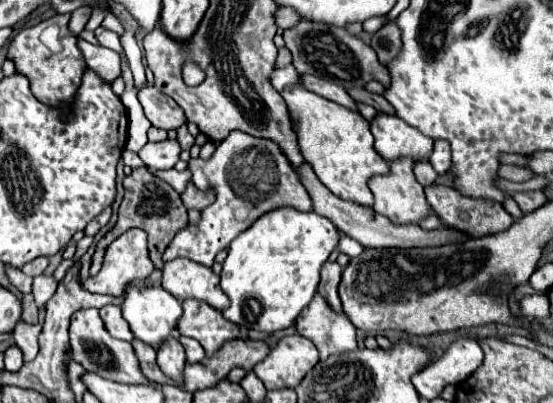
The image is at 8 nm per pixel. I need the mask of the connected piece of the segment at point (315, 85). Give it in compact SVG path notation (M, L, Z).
M310 74L308 76L302 76L302 84L304 84L306 90L310 90L310 92L314 92L318 96L324 96L326 100L332 100L332 102L336 102L340 106L346 106L346 108L358 112L358 106L354 102L354 98L342 86L332 84L328 80L324 80L324 78L314 78Z

